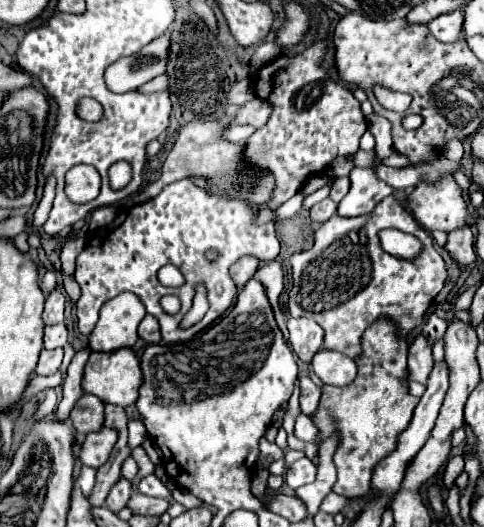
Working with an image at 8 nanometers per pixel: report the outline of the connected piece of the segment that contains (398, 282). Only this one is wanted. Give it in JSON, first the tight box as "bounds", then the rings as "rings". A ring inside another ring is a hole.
{"bounds":[288,196,446,358],"rings":[[[386,196],[372,212],[362,216],[344,218],[334,214],[314,234],[314,246],[290,258],[294,288],[288,298],[288,312],[294,318],[310,316],[316,320],[324,330],[324,348],[356,358],[360,354],[362,330],[380,314],[396,320],[402,336],[424,322],[430,302],[446,282],[446,264],[436,248],[430,232],[394,196]],[[382,228],[396,228],[418,236],[424,244],[422,254],[416,260],[400,260],[386,254],[378,240]]]}

